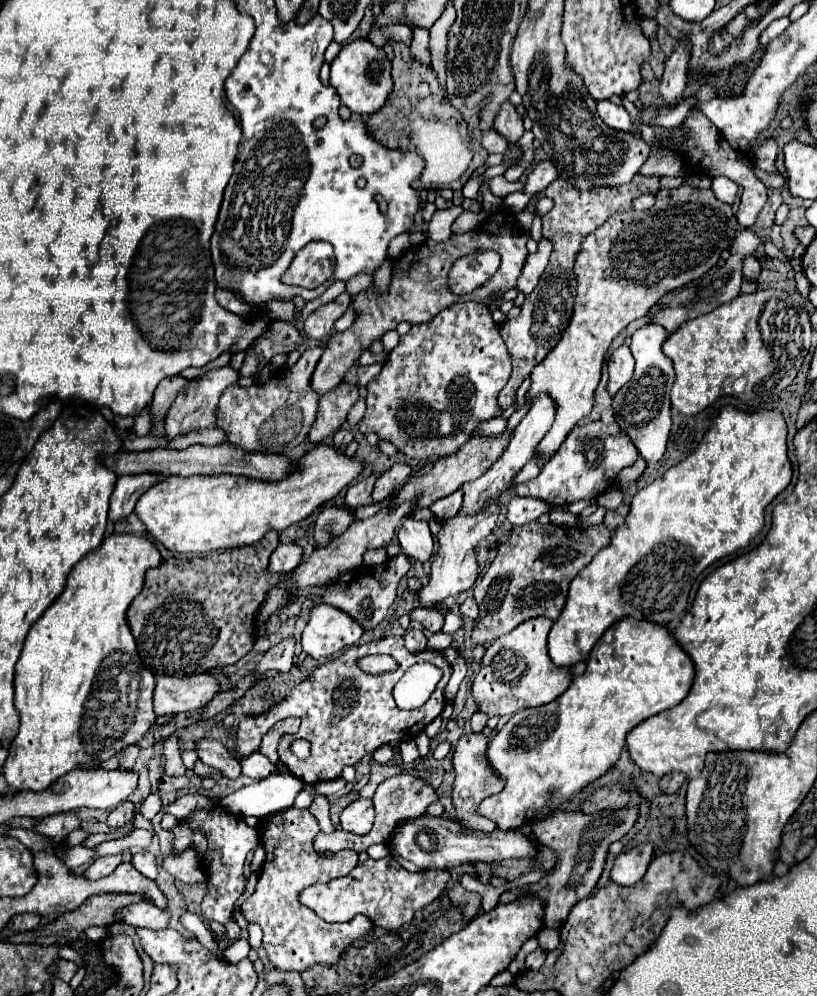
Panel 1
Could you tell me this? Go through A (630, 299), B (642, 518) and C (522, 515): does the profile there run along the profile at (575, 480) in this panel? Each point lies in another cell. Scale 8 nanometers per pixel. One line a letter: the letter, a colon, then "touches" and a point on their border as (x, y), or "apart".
A: touches (562, 442)
B: apart
C: touches (536, 498)

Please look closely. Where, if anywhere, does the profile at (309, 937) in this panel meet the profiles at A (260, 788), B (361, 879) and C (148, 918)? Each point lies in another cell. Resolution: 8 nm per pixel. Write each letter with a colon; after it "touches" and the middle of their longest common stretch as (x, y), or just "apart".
A: touches (277, 813)
B: touches (317, 914)
C: apart

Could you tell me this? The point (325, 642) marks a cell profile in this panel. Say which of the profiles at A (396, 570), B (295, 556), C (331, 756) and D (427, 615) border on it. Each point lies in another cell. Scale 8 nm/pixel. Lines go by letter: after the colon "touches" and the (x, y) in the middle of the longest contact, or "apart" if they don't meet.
A: touches (346, 613)
B: apart
C: touches (339, 653)
D: apart

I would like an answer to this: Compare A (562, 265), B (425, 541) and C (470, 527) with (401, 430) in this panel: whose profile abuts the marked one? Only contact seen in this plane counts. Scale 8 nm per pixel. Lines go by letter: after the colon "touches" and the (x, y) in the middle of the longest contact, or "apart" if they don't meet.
A: touches (510, 366)
B: apart
C: apart

